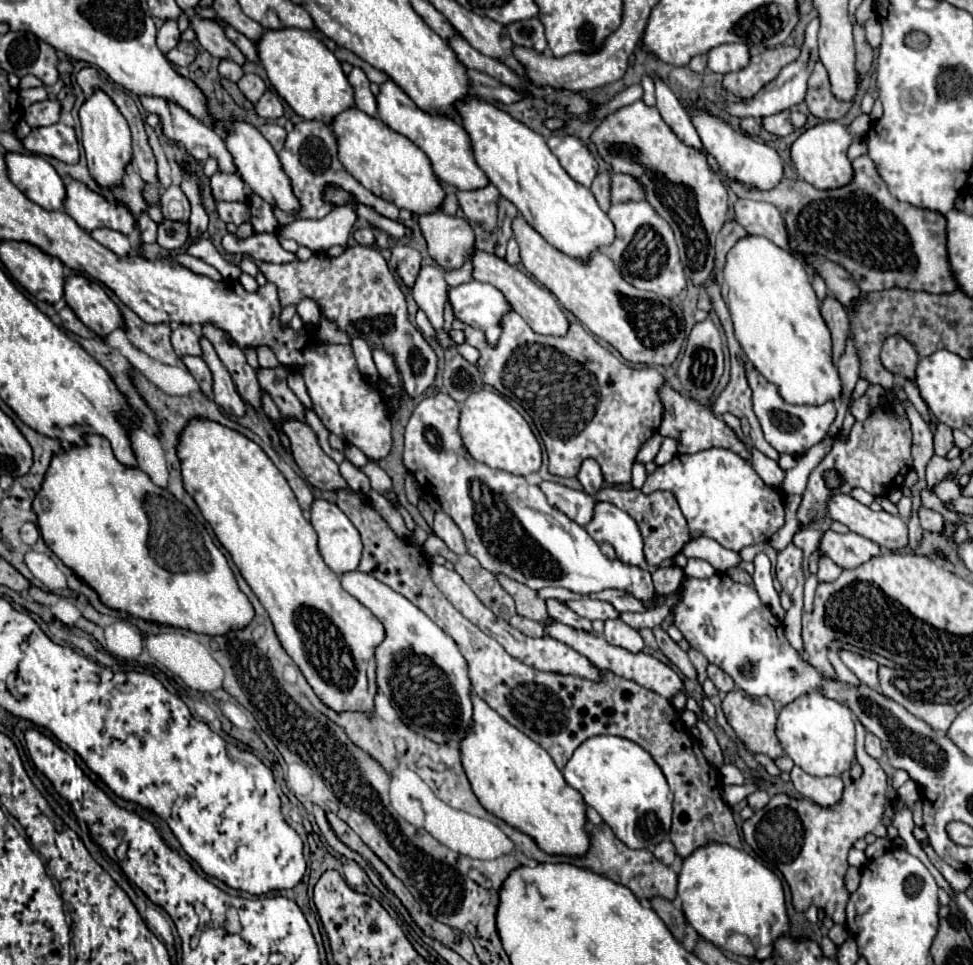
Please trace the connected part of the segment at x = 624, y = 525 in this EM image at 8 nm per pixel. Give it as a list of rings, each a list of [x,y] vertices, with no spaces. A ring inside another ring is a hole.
[[[597,502],[595,504],[595,520],[591,520],[591,524],[585,526],[587,532],[591,532],[591,538],[595,542],[609,542],[619,560],[627,562],[627,564],[635,564],[639,568],[647,568],[649,572],[655,572],[657,566],[649,564],[645,560],[645,552],[643,552],[643,536],[635,524],[635,520],[615,508],[613,504],[607,502]]]

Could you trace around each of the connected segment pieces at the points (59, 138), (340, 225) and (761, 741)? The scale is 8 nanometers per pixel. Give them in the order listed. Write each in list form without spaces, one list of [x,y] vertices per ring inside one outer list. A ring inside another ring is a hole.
[[[61,122],[51,124],[51,126],[33,128],[21,140],[21,144],[31,154],[57,158],[65,164],[75,164],[79,160],[79,144],[77,144],[75,130]]]
[[[353,204],[333,208],[323,220],[295,220],[279,230],[281,238],[293,238],[299,246],[325,252],[331,246],[347,248],[347,238],[357,220]]]
[[[733,690],[723,698],[723,712],[731,728],[735,730],[737,738],[745,744],[745,748],[755,756],[755,754],[767,754],[769,758],[777,760],[783,756],[783,750],[779,746],[779,740],[775,736],[775,722],[777,722],[777,712],[767,696],[753,698],[747,696],[743,690]]]

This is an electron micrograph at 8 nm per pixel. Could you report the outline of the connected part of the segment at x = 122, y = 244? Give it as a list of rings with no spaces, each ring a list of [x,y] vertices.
[[[97,228],[97,230],[91,232],[91,236],[93,236],[99,244],[103,244],[105,248],[113,250],[113,252],[119,254],[119,256],[125,256],[125,254],[129,254],[129,250],[131,250],[129,238],[127,238],[125,234],[121,234],[121,232],[117,232],[117,230]]]

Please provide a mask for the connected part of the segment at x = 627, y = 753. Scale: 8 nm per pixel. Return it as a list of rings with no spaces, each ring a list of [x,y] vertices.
[[[595,736],[585,740],[563,768],[565,782],[579,790],[585,804],[593,806],[615,836],[629,848],[659,844],[671,828],[673,792],[655,764],[639,744],[619,736]]]

